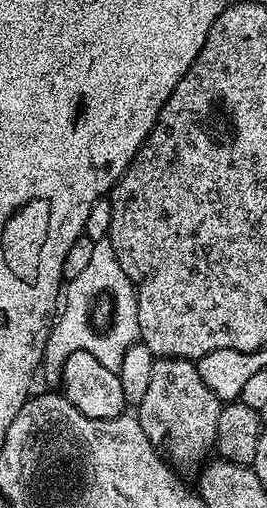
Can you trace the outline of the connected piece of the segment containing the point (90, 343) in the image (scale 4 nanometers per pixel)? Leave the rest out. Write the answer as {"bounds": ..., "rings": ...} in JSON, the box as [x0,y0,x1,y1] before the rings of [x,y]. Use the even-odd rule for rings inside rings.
{"bounds":[42,241,139,383],"rings":[[[96,241],[89,268],[84,268],[81,276],[66,283],[61,298],[61,309],[54,319],[51,334],[47,337],[42,373],[47,373],[51,382],[58,383],[63,376],[63,365],[73,352],[89,352],[101,360],[110,370],[118,371],[122,366],[126,350],[139,338],[137,324],[137,296],[135,285],[125,276],[110,241]]]}

